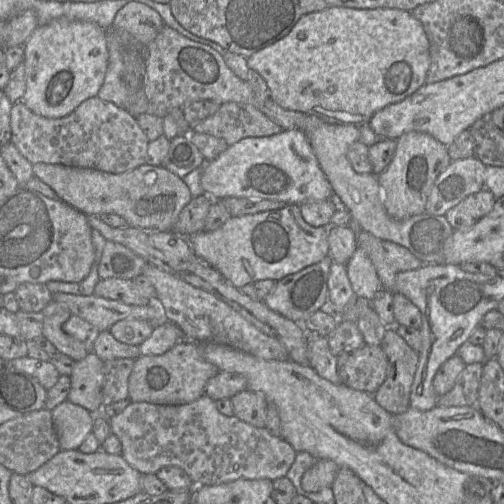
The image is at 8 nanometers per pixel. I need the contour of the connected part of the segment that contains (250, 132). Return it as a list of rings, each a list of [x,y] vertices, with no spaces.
[[[225,102],[217,111],[191,127],[198,133],[222,138],[231,146],[243,138],[277,134],[282,128],[251,104]]]

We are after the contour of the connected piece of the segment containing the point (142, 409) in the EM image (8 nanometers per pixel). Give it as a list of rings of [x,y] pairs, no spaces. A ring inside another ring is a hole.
[[[205,394],[189,404],[182,405],[156,405],[149,402],[130,402],[121,413],[109,419],[109,425],[111,433],[114,434],[121,442],[121,455],[129,465],[138,470],[142,475],[155,474],[166,466],[177,466],[182,468],[190,476],[194,485],[216,485],[237,479],[269,479],[274,481],[286,476],[297,454],[294,448],[287,441],[285,441],[282,437],[272,435],[265,427],[257,428],[240,420],[234,415],[223,415],[216,408],[215,401]]]

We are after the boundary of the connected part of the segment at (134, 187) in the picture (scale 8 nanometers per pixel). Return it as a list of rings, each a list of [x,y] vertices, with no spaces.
[[[33,164],[33,174],[51,187],[60,200],[85,215],[116,214],[124,218],[131,227],[146,232],[171,231],[181,210],[190,202],[192,195],[182,178],[161,166],[143,164],[130,171],[113,174],[92,168],[70,167],[62,164]]]

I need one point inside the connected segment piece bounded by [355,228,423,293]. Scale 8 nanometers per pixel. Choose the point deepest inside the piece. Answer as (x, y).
(389, 259)

